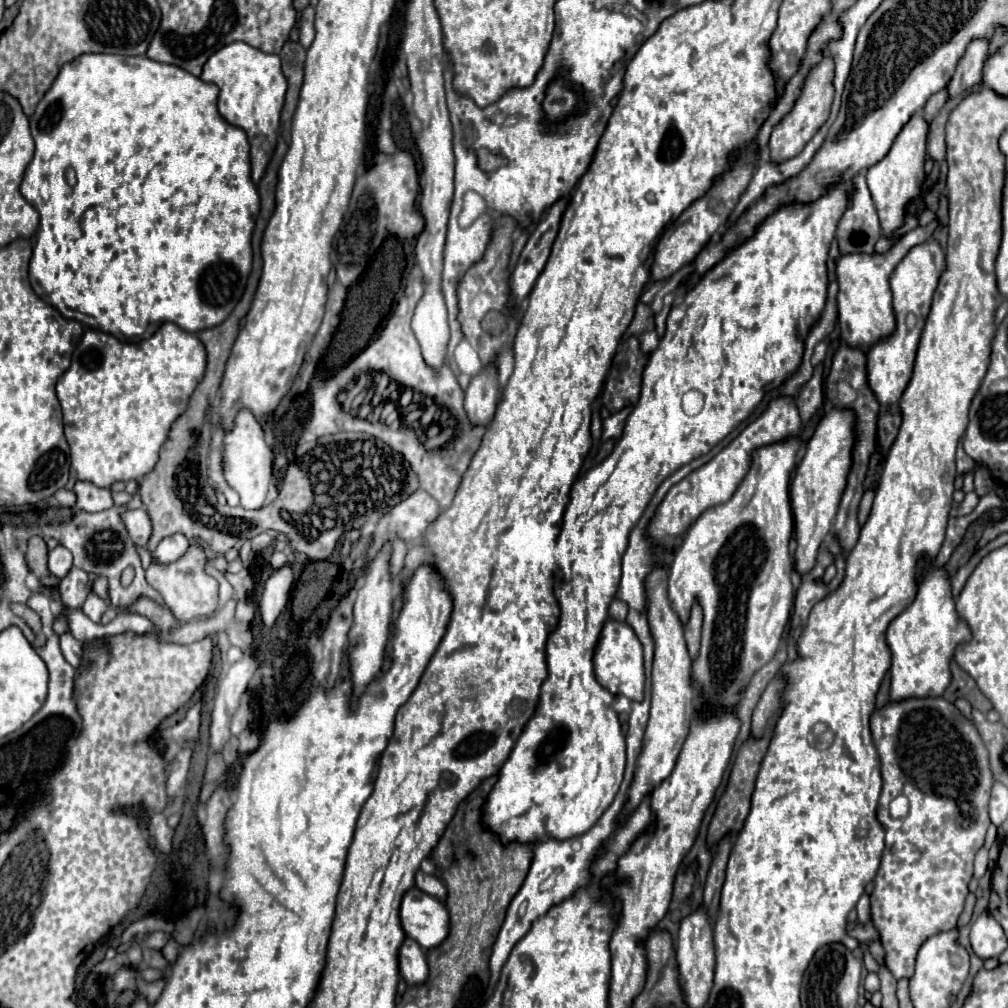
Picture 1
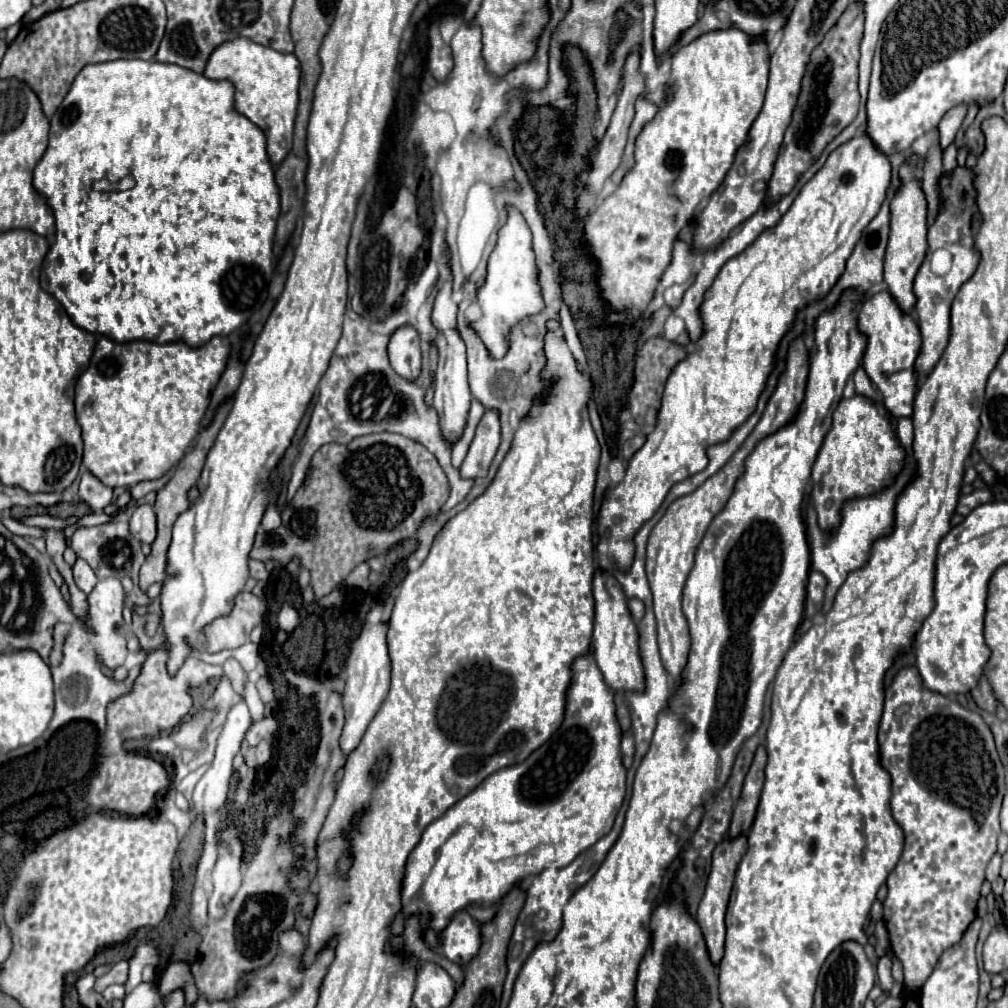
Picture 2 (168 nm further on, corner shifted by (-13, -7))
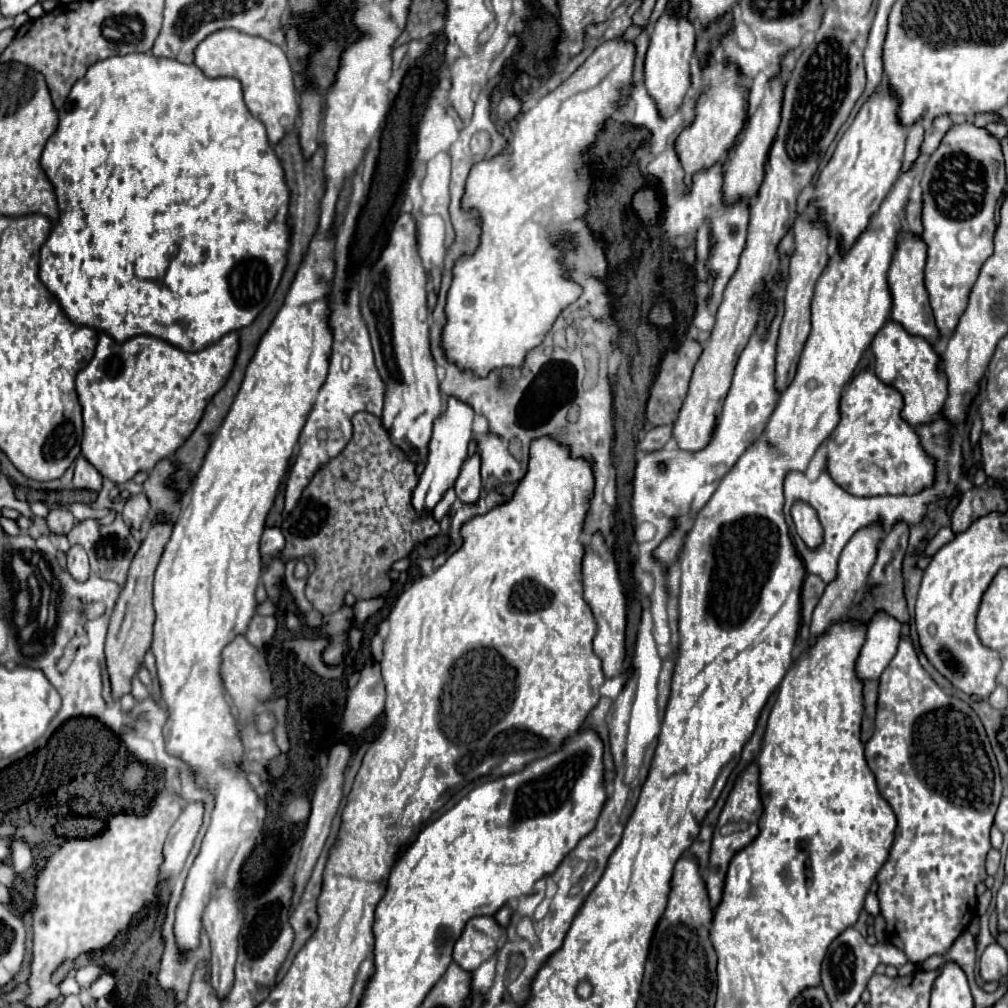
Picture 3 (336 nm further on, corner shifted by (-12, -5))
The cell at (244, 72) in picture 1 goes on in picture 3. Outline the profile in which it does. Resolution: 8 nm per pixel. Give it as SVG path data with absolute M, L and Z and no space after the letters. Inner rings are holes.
M220 29L216 33L210 33L204 41L200 41L200 45L196 45L194 63L206 77L226 75L240 79L246 107L256 119L266 125L270 143L278 143L286 133L294 129L294 121L298 117L298 101L292 67L282 47L262 37L240 33L238 29Z

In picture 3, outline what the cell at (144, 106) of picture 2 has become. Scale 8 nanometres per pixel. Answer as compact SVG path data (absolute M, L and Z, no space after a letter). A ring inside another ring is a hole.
M128 53L128 55L114 55L114 57L108 57L108 59L102 59L98 63L94 63L86 75L82 79L78 79L64 103L64 107L58 111L60 115L60 125L58 125L58 131L48 139L46 147L44 147L44 153L42 153L42 167L44 171L48 173L54 189L56 189L56 197L58 197L58 207L60 207L60 219L56 223L56 227L50 231L46 243L42 245L40 249L40 279L42 283L48 287L50 293L56 295L56 299L60 301L64 313L70 317L72 323L76 325L90 325L92 329L98 329L98 331L104 331L108 333L110 337L114 337L116 341L124 343L126 339L130 337L136 337L136 335L152 335L152 337L158 337L162 341L168 341L170 345L176 345L178 349L184 349L184 351L200 351L204 347L208 347L210 343L218 341L222 335L230 333L230 331L236 331L236 329L242 329L246 325L250 325L258 313L270 303L276 287L278 287L278 281L282 277L282 271L286 267L286 253L288 253L288 247L290 247L290 225L288 225L288 207L290 207L290 189L286 185L286 177L284 177L284 169L282 169L282 163L280 159L276 157L274 153L274 147L270 145L268 137L266 137L266 127L262 121L258 121L256 117L250 115L250 111L246 109L244 105L244 99L242 99L242 87L240 87L240 81L232 79L232 77L218 77L218 79L210 79L206 77L196 65L186 65L186 63L180 63L176 59L162 59L162 57L154 57L152 53Z

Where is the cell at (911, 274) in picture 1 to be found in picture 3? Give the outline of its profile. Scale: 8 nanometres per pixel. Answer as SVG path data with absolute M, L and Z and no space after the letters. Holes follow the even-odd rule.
M972 121L952 123L938 149L930 155L920 177L922 187L922 239L928 245L926 289L942 335L956 329L968 305L980 267L994 251L996 205L1006 187L1006 169L1000 139Z

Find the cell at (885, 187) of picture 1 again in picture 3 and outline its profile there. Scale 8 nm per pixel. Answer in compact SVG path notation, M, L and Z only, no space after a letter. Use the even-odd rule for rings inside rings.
M904 233L898 241L898 247L894 251L894 261L892 261L890 273L888 273L888 283L890 283L890 291L892 291L892 299L894 299L890 317L892 317L892 321L900 323L910 335L924 337L926 341L930 341L934 345L940 339L940 331L936 327L932 307L928 301L928 291L924 285L924 265L926 265L926 243L918 235Z

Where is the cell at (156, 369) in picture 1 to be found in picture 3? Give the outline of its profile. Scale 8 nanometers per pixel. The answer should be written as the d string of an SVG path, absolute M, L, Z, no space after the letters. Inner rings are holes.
M236 331L224 335L220 341L198 353L180 351L178 347L152 335L138 335L118 343L110 335L102 333L98 337L92 361L76 377L76 391L84 409L84 457L104 477L118 485L130 481L138 471L152 471L160 459L170 457L192 435L208 401L224 387L224 381L230 377L238 347L240 343Z

